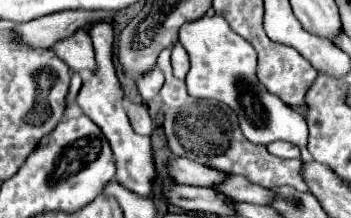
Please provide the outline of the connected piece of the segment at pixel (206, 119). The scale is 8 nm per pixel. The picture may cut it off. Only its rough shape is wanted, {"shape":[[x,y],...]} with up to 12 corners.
{"shape":[[170,49],[156,67],[174,155],[262,187],[310,191],[300,159],[240,133],[226,105],[188,95]]}

